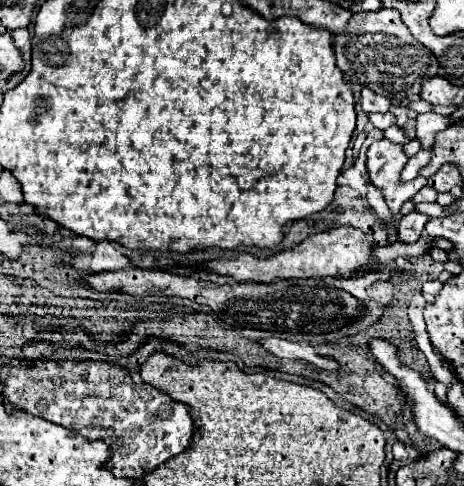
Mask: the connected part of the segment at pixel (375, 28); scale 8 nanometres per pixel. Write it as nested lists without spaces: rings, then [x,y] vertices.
[[[392,9],[354,13],[346,29],[334,35],[332,47],[336,53],[336,65],[348,83],[358,83],[388,99],[418,93],[420,83],[438,73],[438,61],[432,51],[412,39],[408,27],[400,21],[400,13]]]

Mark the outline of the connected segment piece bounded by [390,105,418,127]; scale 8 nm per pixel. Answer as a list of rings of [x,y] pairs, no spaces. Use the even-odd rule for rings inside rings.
[[[390,107],[390,113],[396,117],[396,125],[398,127],[404,127],[404,123],[408,121],[408,119],[416,119],[418,117],[418,113],[416,111],[412,111],[412,109],[408,109],[408,107]]]

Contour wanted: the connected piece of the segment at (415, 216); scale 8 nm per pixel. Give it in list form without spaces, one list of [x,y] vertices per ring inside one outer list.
[[[410,211],[408,215],[404,215],[398,223],[398,241],[402,241],[402,243],[418,241],[424,233],[426,221],[428,221],[428,217],[418,211]]]

